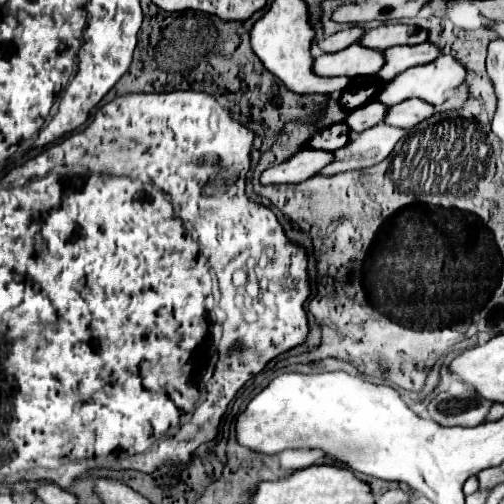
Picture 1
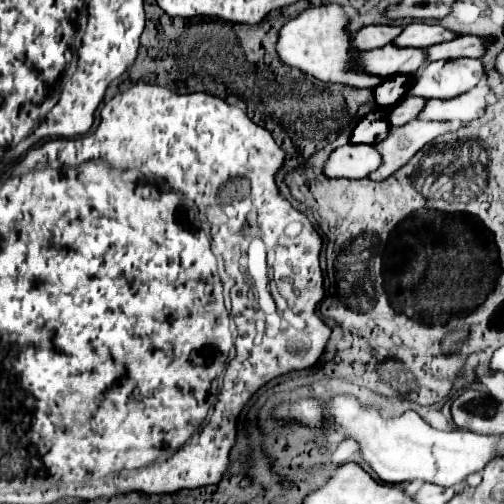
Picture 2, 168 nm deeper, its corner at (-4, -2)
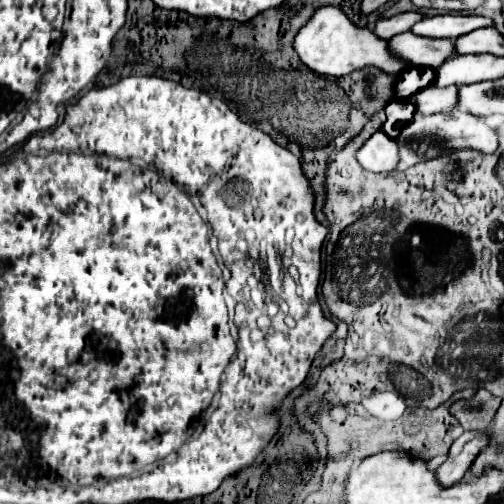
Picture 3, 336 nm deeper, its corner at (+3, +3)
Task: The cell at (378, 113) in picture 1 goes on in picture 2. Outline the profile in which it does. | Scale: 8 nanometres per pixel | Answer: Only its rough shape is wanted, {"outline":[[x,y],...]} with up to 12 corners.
{"outline":[[405,96],[389,108],[391,126],[415,120],[427,98]]}

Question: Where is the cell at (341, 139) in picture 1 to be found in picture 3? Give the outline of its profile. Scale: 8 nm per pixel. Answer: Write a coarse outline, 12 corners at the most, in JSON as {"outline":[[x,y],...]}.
{"outline":[[392,101],[384,107],[382,133],[396,139],[412,119],[410,101]]}

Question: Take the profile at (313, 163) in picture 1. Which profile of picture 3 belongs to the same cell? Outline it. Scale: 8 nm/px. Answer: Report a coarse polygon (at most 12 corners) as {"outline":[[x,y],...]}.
{"outline":[[376,131],[358,151],[372,173],[396,167],[396,143]]}

